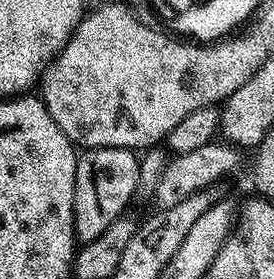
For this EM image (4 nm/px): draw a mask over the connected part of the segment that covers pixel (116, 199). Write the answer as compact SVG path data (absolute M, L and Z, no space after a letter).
M122 147L84 149L76 158L74 171L74 227L77 242L98 239L114 219L125 216L132 196L137 196L140 184L140 157Z

